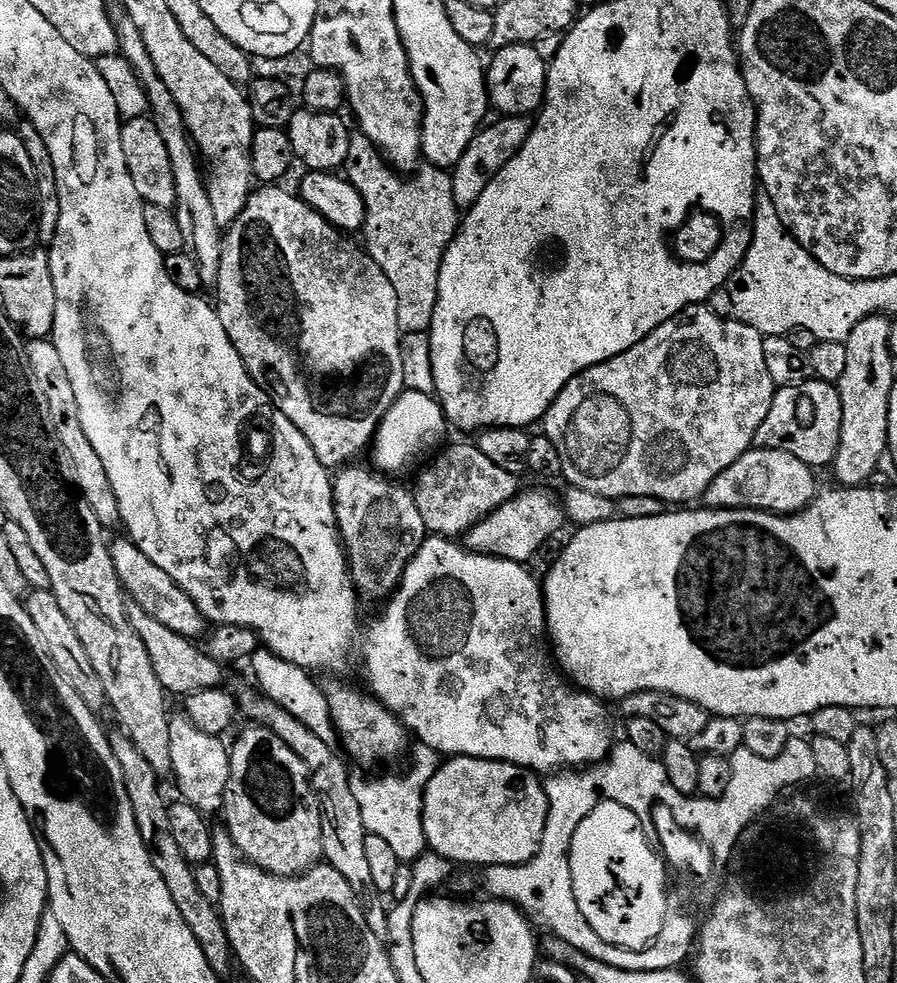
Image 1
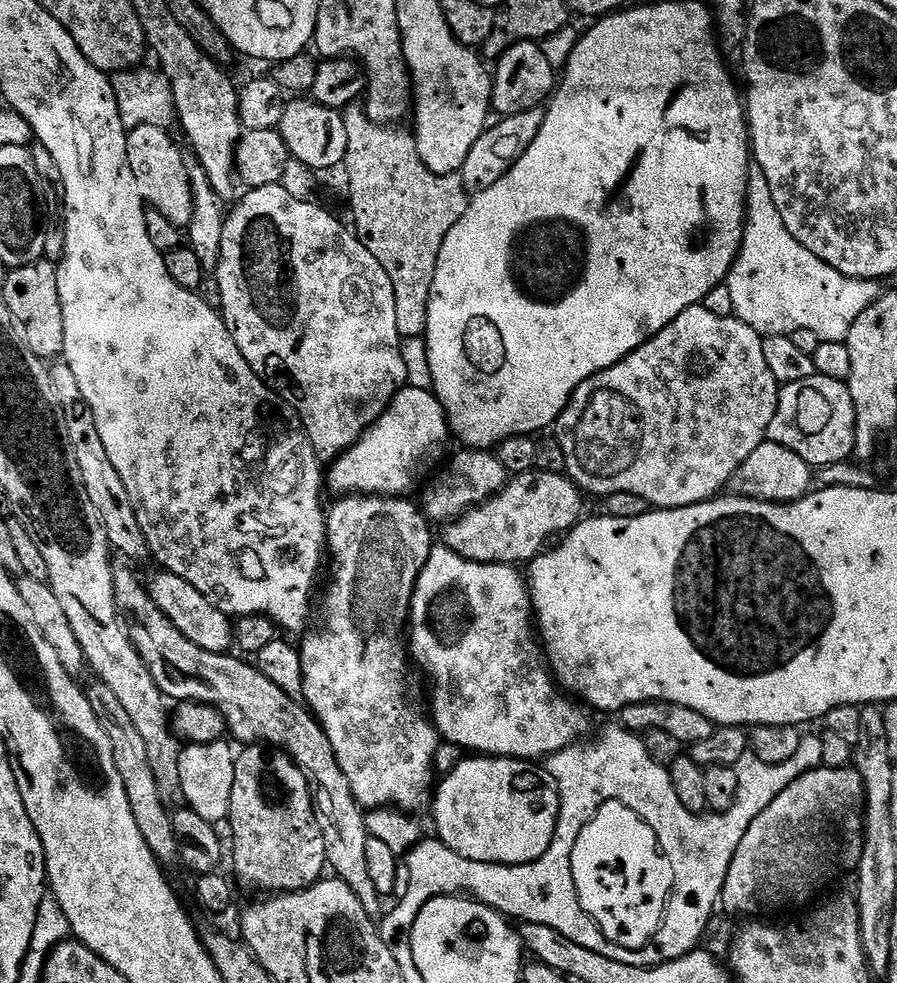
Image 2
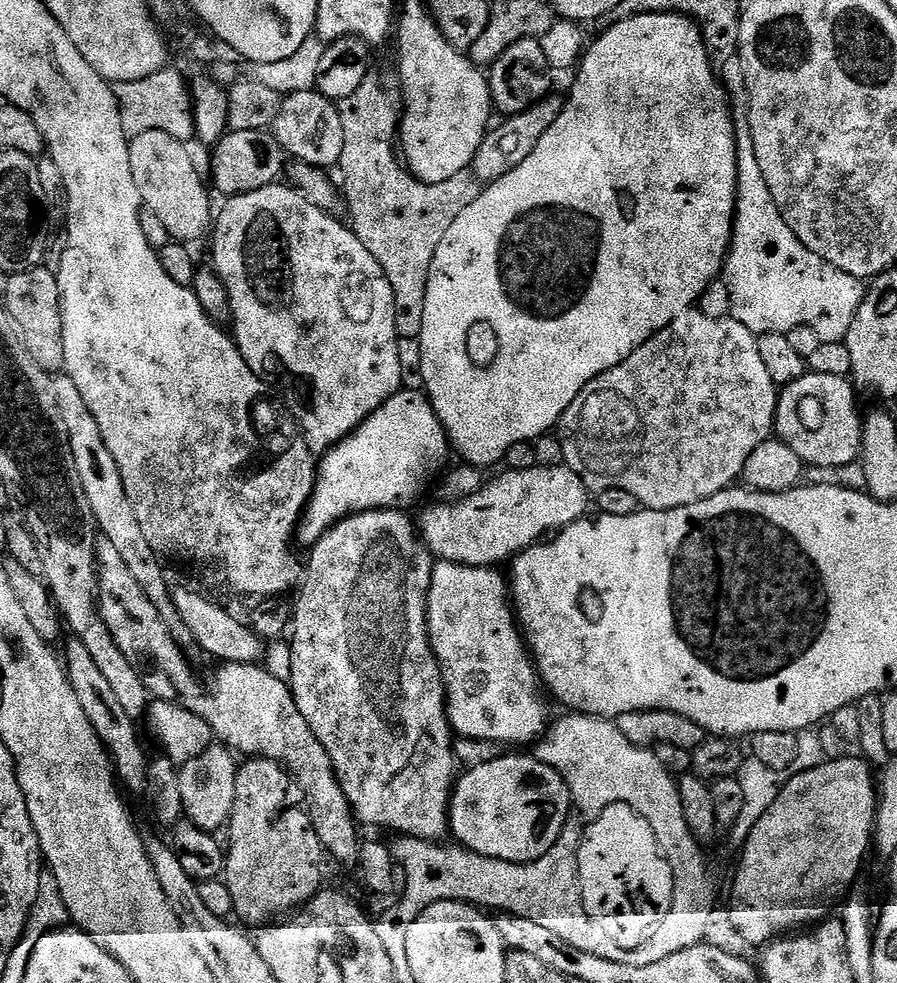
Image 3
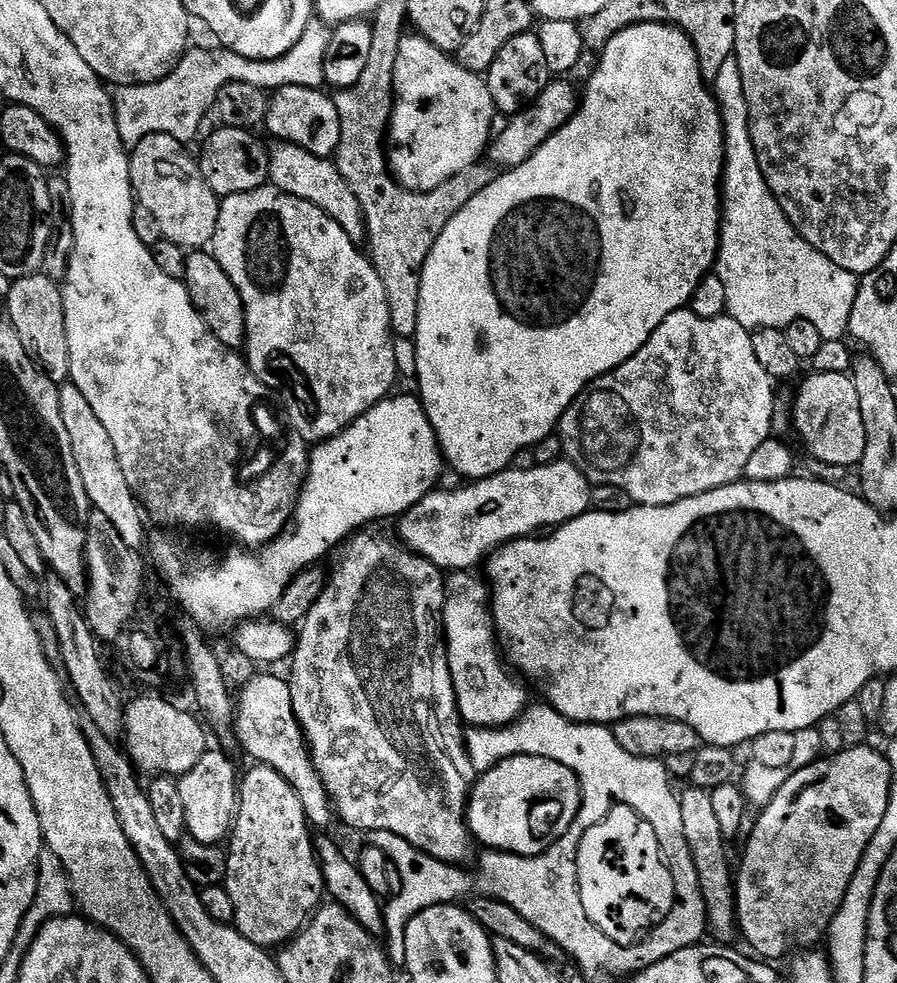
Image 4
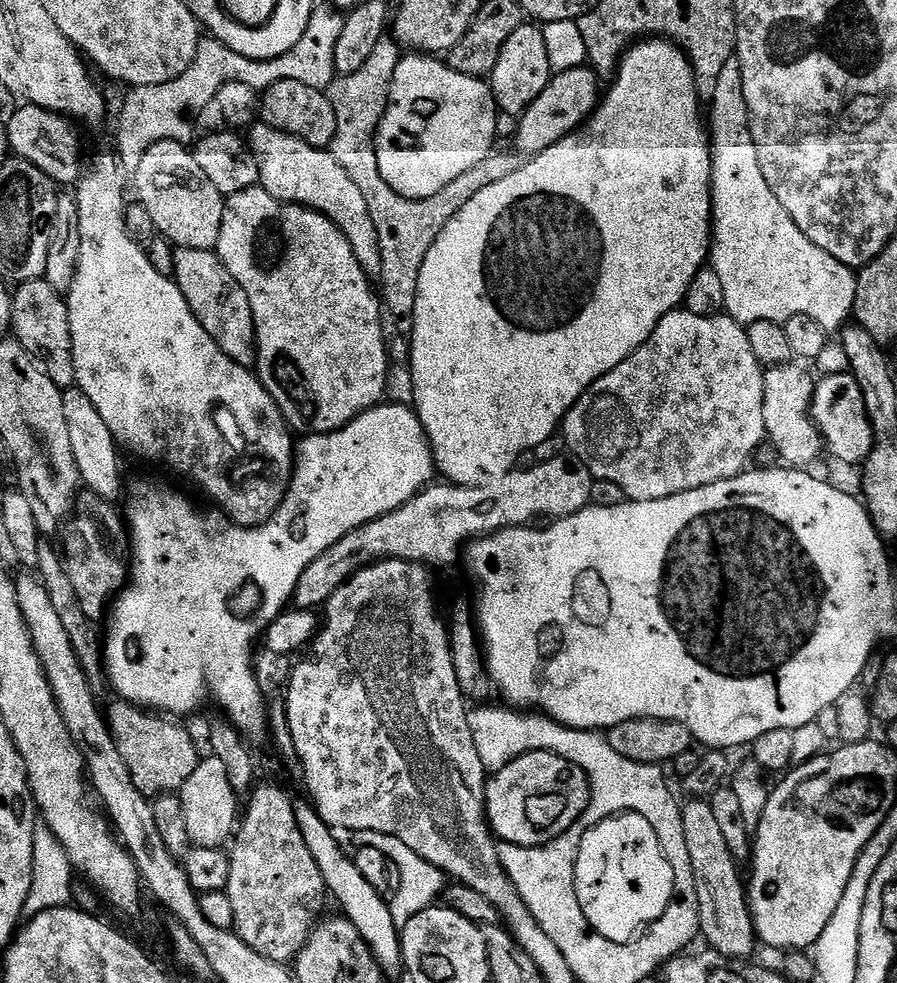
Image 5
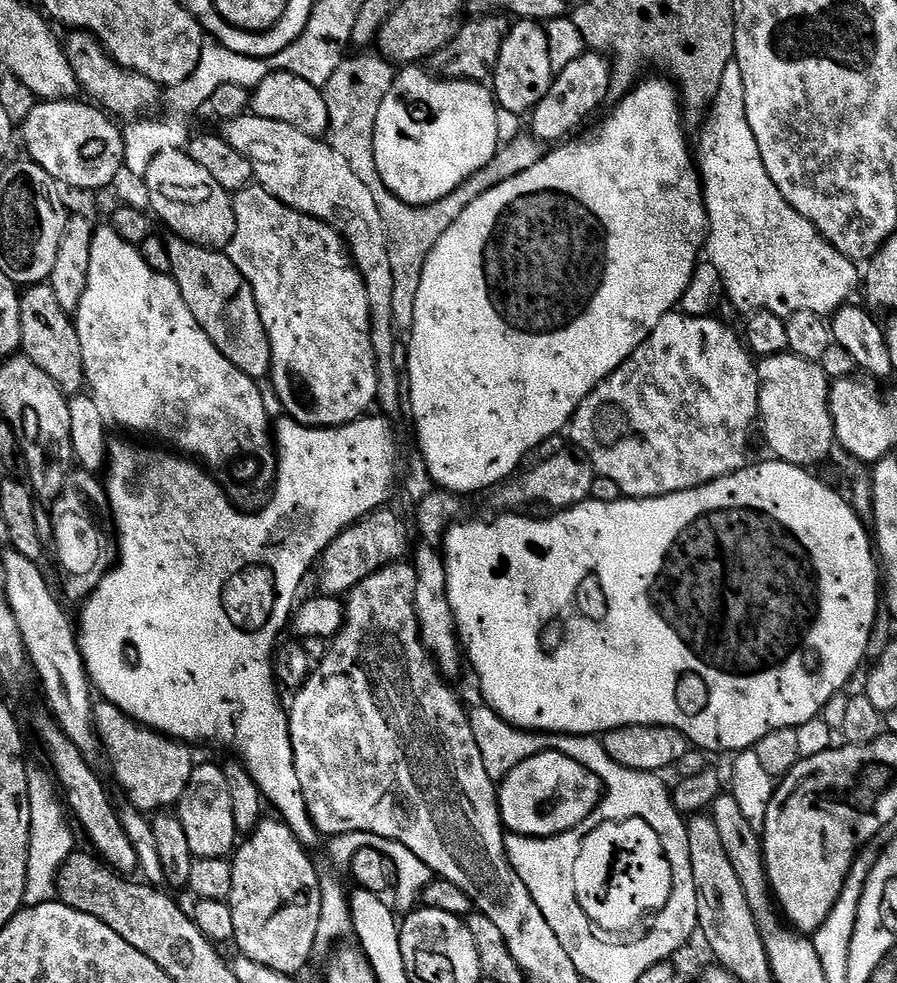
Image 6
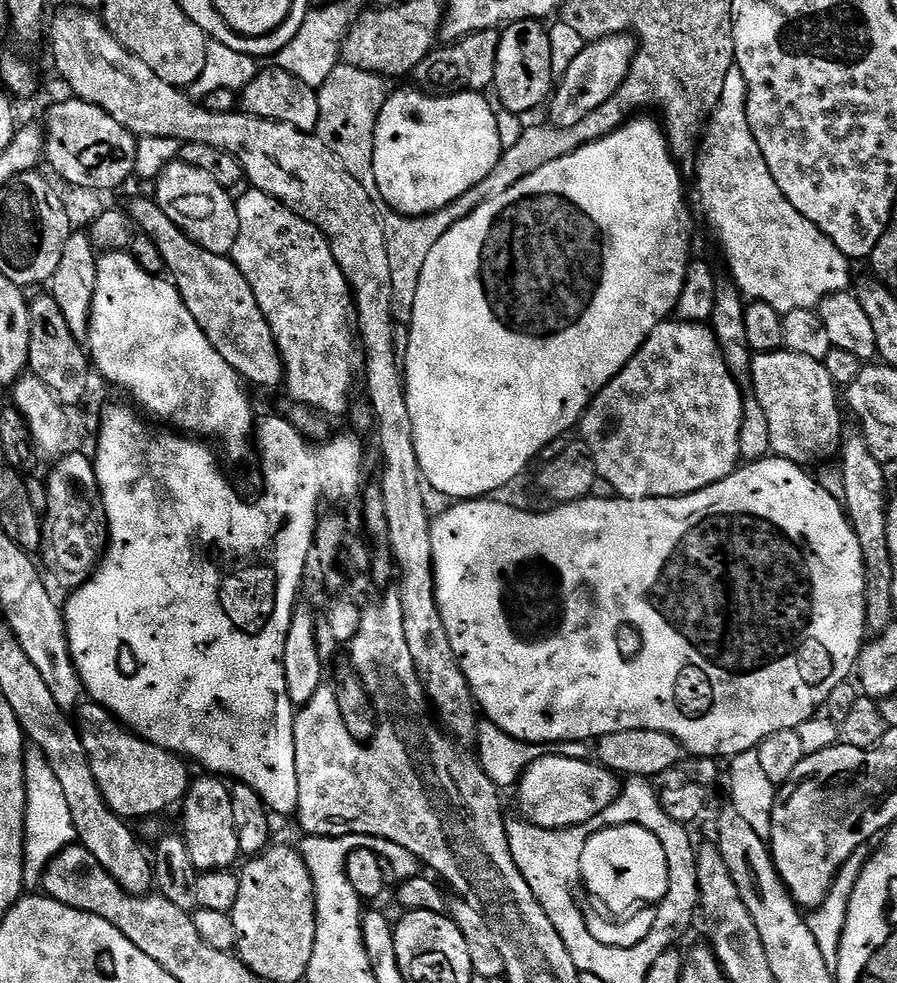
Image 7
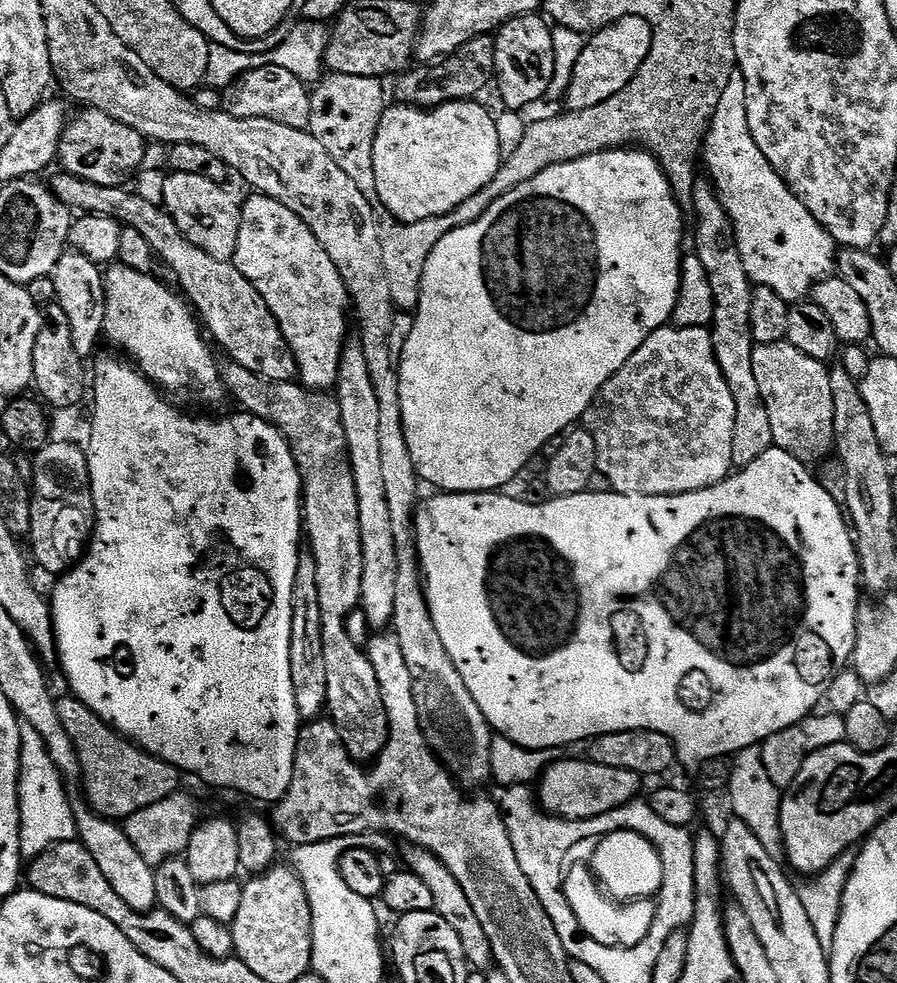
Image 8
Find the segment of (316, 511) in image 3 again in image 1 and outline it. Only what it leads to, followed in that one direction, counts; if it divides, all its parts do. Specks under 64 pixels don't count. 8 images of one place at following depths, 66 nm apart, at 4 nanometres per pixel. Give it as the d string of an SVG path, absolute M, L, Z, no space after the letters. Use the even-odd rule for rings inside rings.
M405 390L396 399L392 409L382 418L380 428L376 431L375 467L385 474L400 474L396 472L404 472L415 464L423 465L429 457L445 447L444 439L447 438L448 432L450 433L448 418L444 415L444 407L435 395L427 396Z

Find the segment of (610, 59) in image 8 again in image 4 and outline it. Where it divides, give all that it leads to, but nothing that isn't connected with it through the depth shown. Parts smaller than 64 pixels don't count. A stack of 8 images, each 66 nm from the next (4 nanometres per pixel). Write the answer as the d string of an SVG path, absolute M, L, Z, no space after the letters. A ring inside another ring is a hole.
M556 78L549 82L546 90L542 90L542 94L538 94L536 100L532 101L524 111L515 113L509 119L512 121L501 132L499 129L495 133L486 156L497 169L517 168L518 165L533 156L555 132L562 130L562 126L566 126L566 122L570 122L570 118L578 107L578 88L567 84L564 80L567 79Z

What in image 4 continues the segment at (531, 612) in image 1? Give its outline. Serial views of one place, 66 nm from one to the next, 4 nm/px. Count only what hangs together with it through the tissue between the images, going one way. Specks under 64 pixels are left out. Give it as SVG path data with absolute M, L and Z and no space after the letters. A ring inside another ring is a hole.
M458 572L447 577L442 617L444 644L448 648L450 678L454 682L461 721L468 726L497 729L521 719L530 701L521 677L502 655L492 618L489 585L472 575L476 574Z

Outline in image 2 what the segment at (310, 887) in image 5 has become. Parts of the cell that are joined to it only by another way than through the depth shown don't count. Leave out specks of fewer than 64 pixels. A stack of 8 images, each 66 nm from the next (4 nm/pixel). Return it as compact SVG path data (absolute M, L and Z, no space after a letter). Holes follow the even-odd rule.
M253 744L236 756L234 790L230 794L227 827L232 827L230 860L236 867L235 879L248 888L261 888L264 894L300 892L325 875L328 859L326 842L316 821L316 807L312 804L312 789L304 771L293 760L271 746Z

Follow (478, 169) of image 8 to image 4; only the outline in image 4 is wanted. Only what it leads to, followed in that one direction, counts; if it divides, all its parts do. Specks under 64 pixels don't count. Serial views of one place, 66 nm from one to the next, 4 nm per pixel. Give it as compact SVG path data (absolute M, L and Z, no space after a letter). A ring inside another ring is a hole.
M405 35L398 50L398 62L394 66L396 99L386 133L386 155L388 167L397 183L415 192L429 192L485 155L494 132L492 119L497 119L498 113L487 79L481 73L463 68L449 53L434 46L427 36L415 35Z

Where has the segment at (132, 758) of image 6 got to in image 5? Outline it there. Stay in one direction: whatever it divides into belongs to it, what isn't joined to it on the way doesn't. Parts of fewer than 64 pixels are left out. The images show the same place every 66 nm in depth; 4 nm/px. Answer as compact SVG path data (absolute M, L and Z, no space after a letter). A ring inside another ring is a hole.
M116 698L113 701L106 708L108 729L112 732L114 746L118 746L118 754L122 754L126 766L130 766L134 786L149 798L179 793L186 778L194 774L202 759L202 752L196 749L195 738L180 725L183 723L179 719L137 708L127 700Z

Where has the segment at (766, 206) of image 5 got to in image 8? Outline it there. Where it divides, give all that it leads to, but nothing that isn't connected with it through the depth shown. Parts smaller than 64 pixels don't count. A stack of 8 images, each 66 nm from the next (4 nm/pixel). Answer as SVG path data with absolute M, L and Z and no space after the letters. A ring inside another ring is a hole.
M739 70L730 74L730 82L726 82L718 110L714 110L712 124L704 137L702 160L708 163L707 175L734 226L738 254L753 285L774 290L774 294L783 300L800 302L811 293L812 287L819 280L826 280L833 275L838 245L832 235L820 225L818 218L814 218L814 214L810 214L810 210L806 210L804 203L792 193L774 166L770 166L766 154L758 150L754 134L750 134L750 122L746 118L746 82Z

